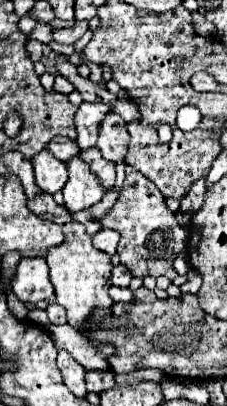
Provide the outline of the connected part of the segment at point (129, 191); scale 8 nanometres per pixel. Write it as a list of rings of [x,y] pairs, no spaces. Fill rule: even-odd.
[[[126,165],[126,179],[120,197],[114,203],[114,207],[100,219],[100,223],[102,227],[114,229],[122,235],[118,243],[120,263],[128,267],[128,271],[134,277],[148,277],[148,275],[152,277],[166,275],[168,279],[176,277],[172,261],[178,257],[180,251],[186,249],[188,233],[176,223],[174,213],[166,207],[166,199],[158,191],[158,187],[142,173],[138,173],[134,167]]]

